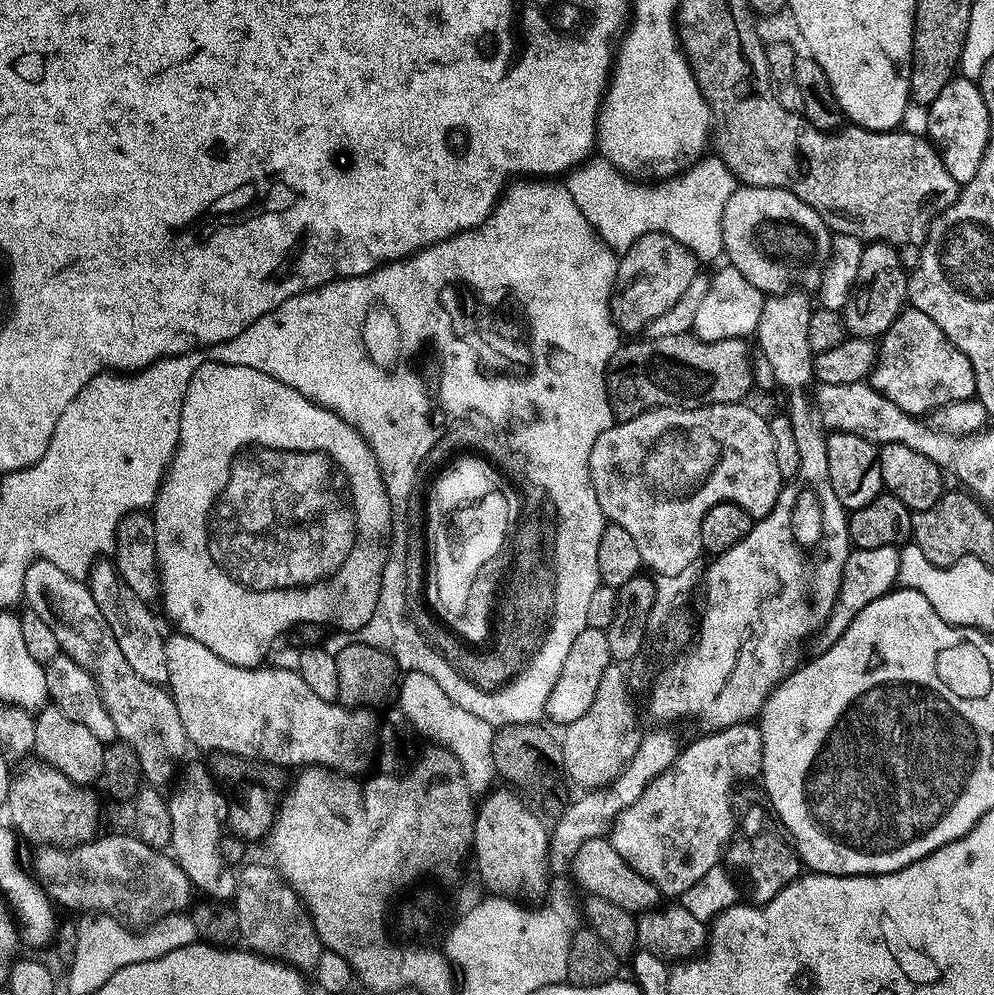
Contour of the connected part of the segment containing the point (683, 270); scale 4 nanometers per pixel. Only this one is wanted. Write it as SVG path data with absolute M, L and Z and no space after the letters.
M647 232L639 236L619 257L616 287L612 289L612 319L621 333L641 333L658 314L664 314L682 298L686 286L698 275L696 256L682 242L666 232Z

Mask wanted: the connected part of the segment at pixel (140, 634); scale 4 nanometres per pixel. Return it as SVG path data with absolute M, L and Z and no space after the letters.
M97 557L92 561L86 583L130 668L139 677L152 683L167 683L169 671L166 670L166 636L165 633L162 634L155 616L150 614L150 606L121 582L115 563L109 557Z

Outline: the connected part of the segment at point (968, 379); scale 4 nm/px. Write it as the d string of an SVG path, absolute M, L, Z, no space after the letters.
M911 306L905 307L898 318L894 318L890 330L879 337L870 385L917 418L938 406L946 406L946 402L962 402L976 396L976 375L970 358L938 330L938 325L929 316Z

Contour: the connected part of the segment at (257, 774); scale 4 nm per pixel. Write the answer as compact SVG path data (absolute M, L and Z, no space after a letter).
M229 752L215 753L211 760L211 774L216 780L216 786L223 797L223 807L226 809L227 831L233 836L239 836L245 842L263 841L272 831L272 823L276 821L276 811L280 809L280 802L284 799L286 791L285 769L279 764L268 764L264 760L247 760L245 756L235 756Z

